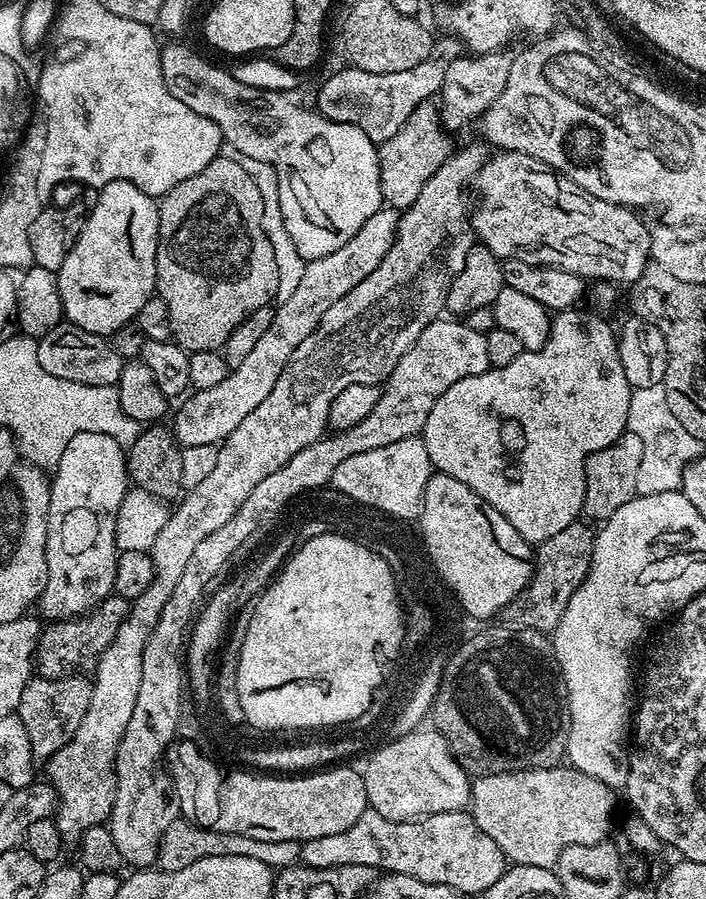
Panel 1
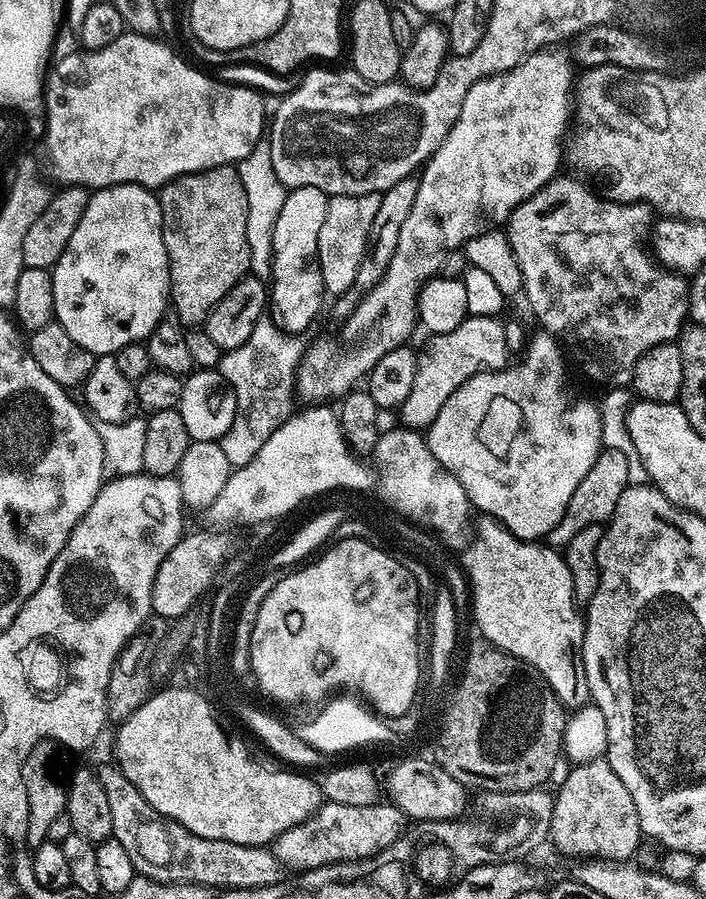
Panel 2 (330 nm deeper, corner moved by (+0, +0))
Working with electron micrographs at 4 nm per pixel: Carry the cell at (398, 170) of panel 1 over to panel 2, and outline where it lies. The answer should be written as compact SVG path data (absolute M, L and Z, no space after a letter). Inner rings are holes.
M381 193L358 194L357 196L329 196L326 206L326 219L322 221L322 230L318 233L316 257L320 263L320 273L325 293L329 297L339 298L345 292L353 291L358 278L358 266L368 249L370 226L374 214L378 214L378 202Z

